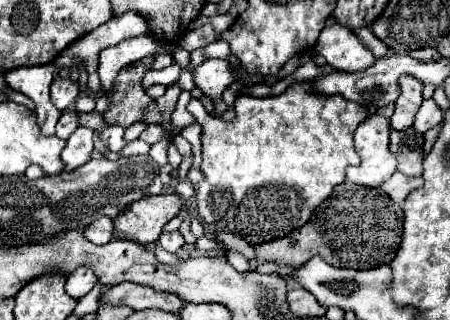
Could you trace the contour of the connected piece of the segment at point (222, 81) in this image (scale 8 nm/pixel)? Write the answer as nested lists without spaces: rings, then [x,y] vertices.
[[[207,59],[201,65],[197,65],[193,71],[195,85],[215,103],[215,111],[223,113],[227,107],[221,99],[221,93],[235,81],[233,69],[229,67],[229,61],[225,59]]]

